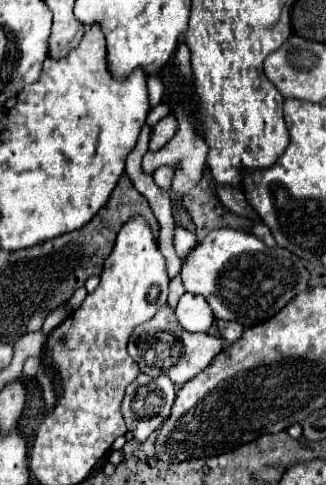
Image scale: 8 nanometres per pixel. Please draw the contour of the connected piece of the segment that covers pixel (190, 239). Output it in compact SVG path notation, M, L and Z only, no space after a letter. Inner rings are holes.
M182 227L176 229L176 235L174 235L174 247L176 247L178 257L180 257L182 261L184 261L184 257L188 257L188 253L190 253L192 249L196 249L196 243L200 243L200 241L198 241L198 237L196 237L194 233L190 233L190 231L182 229Z

